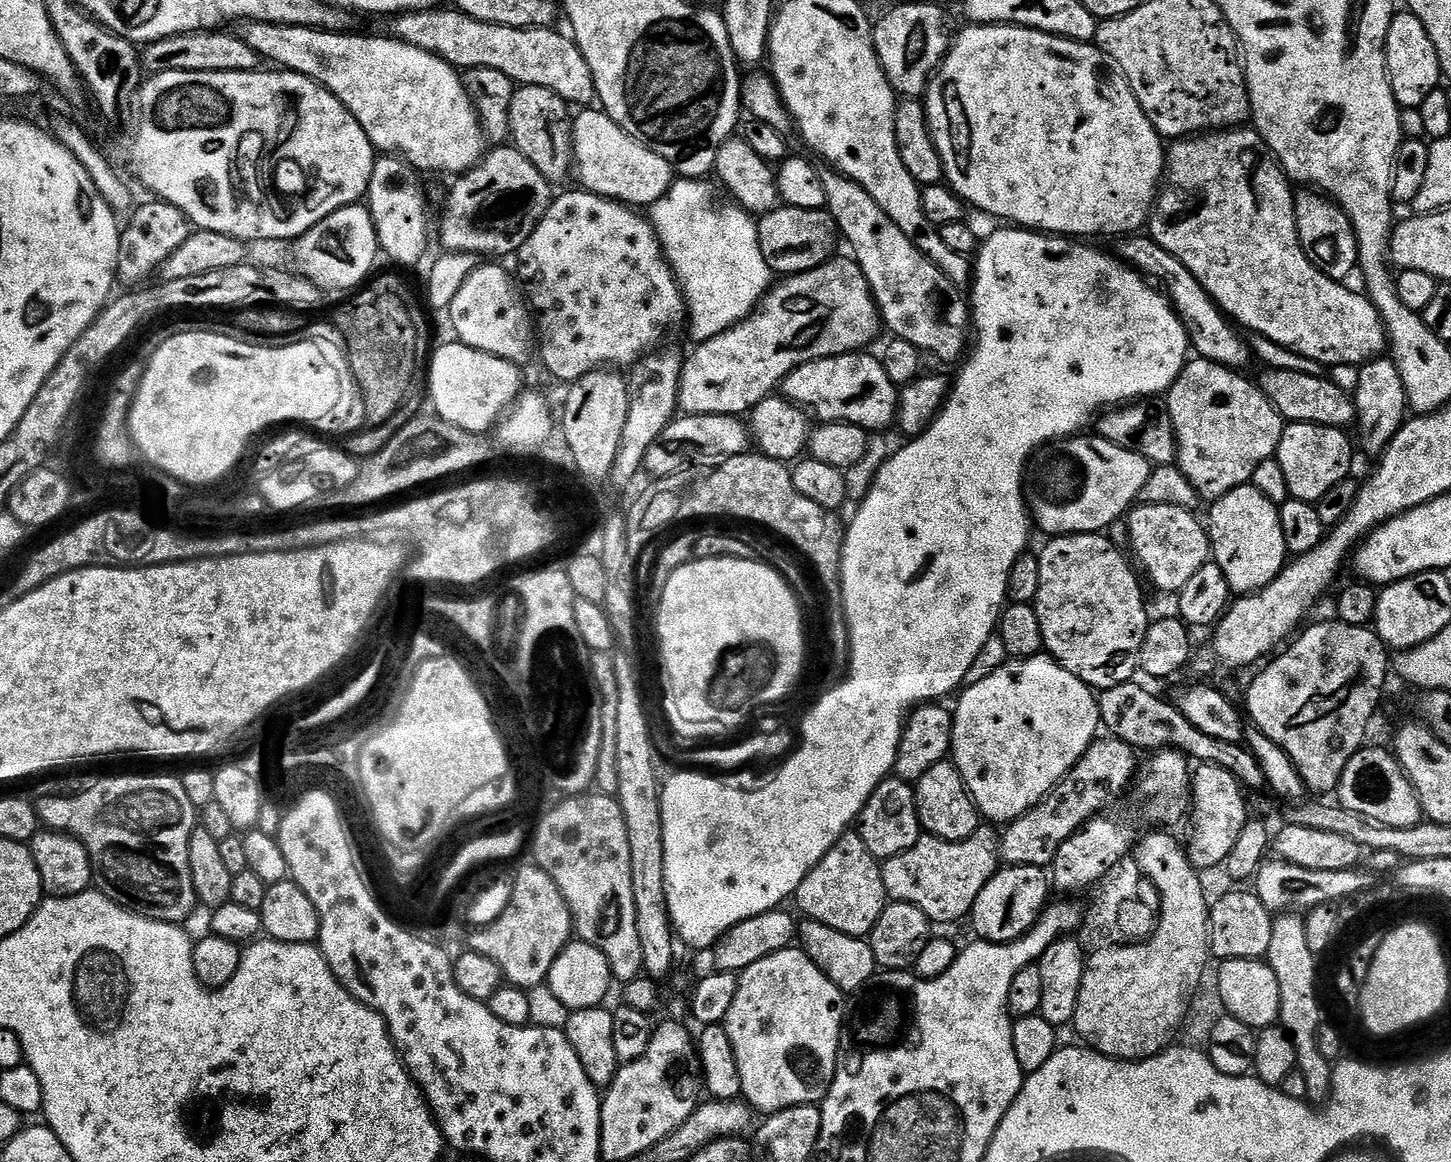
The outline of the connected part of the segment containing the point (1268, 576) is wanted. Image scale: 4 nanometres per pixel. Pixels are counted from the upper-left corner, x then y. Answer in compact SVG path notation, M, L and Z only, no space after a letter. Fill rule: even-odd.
M1245 486L1230 490L1226 495L1211 505L1212 513L1206 519L1206 531L1210 541L1210 556L1226 574L1226 582L1232 587L1233 593L1251 594L1265 588L1273 578L1284 569L1286 557L1289 555L1286 542L1282 538L1282 522L1280 509L1260 493L1257 488Z

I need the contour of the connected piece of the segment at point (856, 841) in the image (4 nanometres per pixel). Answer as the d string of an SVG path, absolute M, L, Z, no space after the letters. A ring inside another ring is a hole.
M845 831L833 848L818 862L818 866L814 866L814 870L810 870L806 878L802 878L794 897L794 903L805 912L803 915L807 919L824 923L828 927L833 927L834 930L841 931L844 935L871 937L884 905L889 903L886 886L882 882L881 867L881 861L873 857L870 850L866 848L866 843L860 837L859 831Z

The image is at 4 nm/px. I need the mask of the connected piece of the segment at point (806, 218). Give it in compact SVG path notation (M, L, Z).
M777 206L757 221L759 248L773 273L789 276L808 272L827 261L835 252L839 228L825 209L802 210Z

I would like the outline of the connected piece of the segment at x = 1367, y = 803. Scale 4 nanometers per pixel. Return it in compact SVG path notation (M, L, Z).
M1365 746L1353 754L1350 762L1346 762L1346 770L1342 770L1338 803L1346 810L1358 810L1358 814L1375 824L1412 828L1422 820L1416 787L1410 783L1404 767L1389 749L1387 752L1384 748Z

